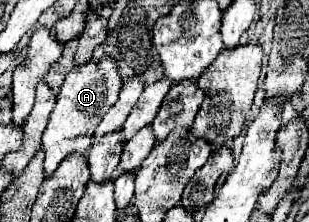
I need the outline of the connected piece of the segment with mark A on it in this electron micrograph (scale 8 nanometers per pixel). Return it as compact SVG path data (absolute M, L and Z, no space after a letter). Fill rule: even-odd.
M103 59L99 63L93 63L93 61L85 63L81 67L75 67L65 77L63 87L57 95L57 103L51 111L49 125L41 137L41 149L45 153L43 169L47 177L55 173L55 169L67 155L75 155L75 153L83 155L89 149L91 135L101 123L103 115L115 105L119 89L121 89L121 79L117 71L117 63L113 59Z

